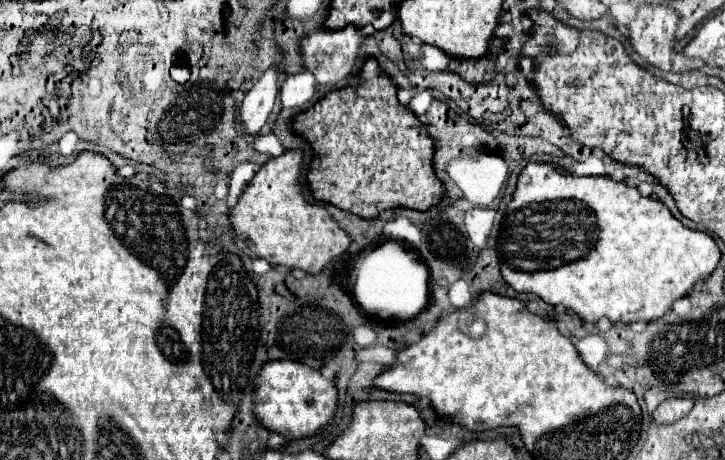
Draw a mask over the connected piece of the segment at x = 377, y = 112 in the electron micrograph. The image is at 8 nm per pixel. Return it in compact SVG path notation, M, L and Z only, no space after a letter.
M368 58L362 72L346 88L326 94L326 98L294 116L294 132L306 138L314 148L308 184L316 200L330 202L340 210L362 218L376 218L380 212L398 208L424 212L444 198L444 182L434 170L434 140L418 116L398 102L396 94L398 86L392 82L392 78L380 68L376 58Z

